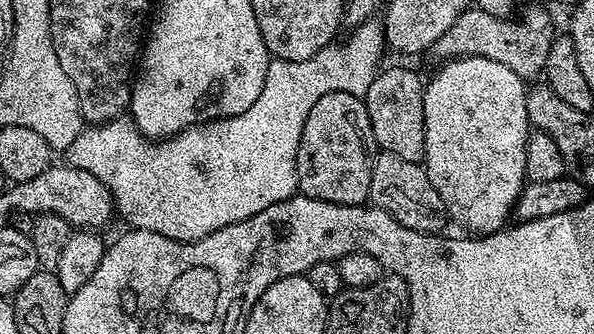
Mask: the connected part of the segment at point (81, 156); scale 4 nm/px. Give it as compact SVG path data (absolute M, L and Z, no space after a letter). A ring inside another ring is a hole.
M372 19L354 26L348 33L351 34L347 41L328 45L313 55L313 59L272 59L269 71L265 71L265 87L261 87L261 95L257 95L253 107L249 107L249 111L241 111L241 115L206 121L204 125L194 125L181 131L176 137L156 141L142 133L130 119L107 121L104 125L88 124L77 139L69 143L65 151L66 164L89 171L89 175L97 175L111 193L118 216L123 216L131 229L153 231L162 237L189 242L205 239L213 235L213 231L221 231L221 227L241 223L241 219L249 219L257 215L257 211L265 211L265 207L273 207L273 203L287 201L299 193L297 147L301 143L305 119L309 119L309 111L313 111L317 99L330 93L366 98L369 83L373 83L378 75L381 68L379 60L385 54L383 26Z

